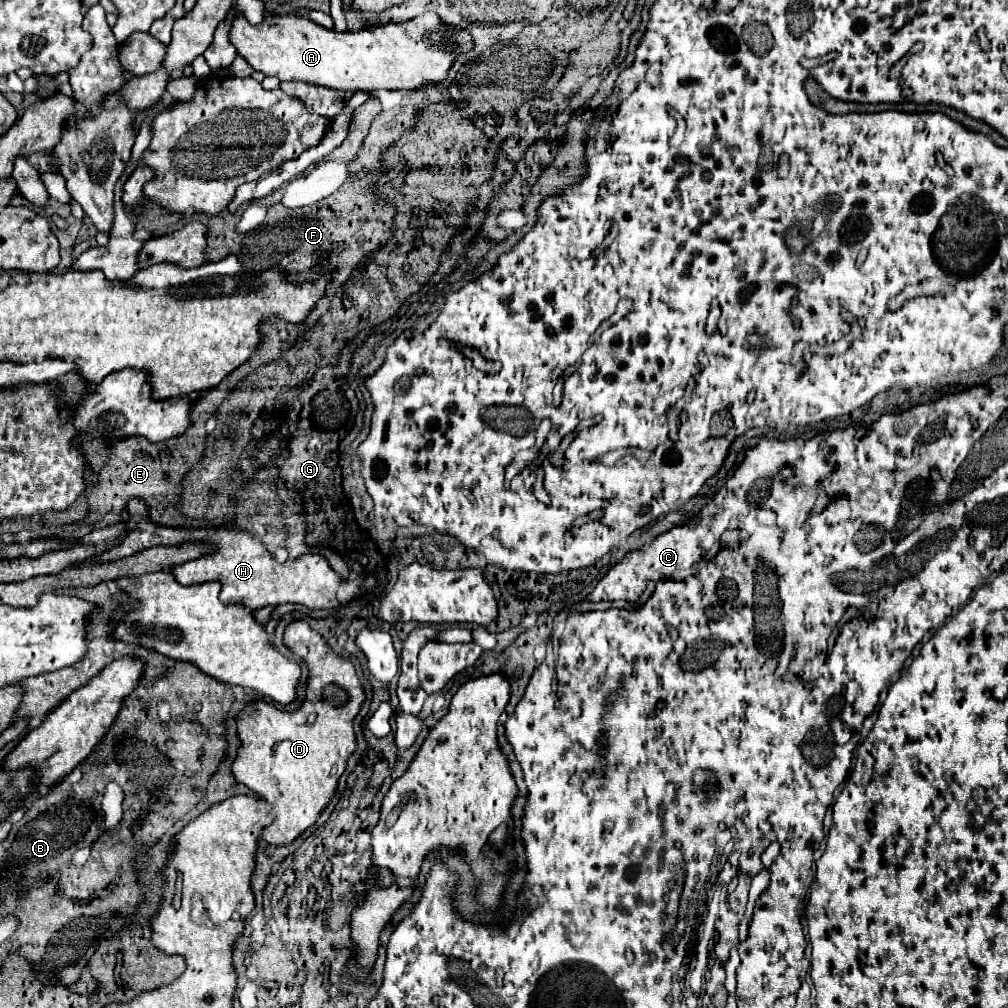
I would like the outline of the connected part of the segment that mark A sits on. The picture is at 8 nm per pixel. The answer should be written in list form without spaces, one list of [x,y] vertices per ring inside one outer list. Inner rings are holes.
[[[425,13],[405,23],[387,23],[375,25],[361,31],[331,31],[309,19],[297,19],[291,15],[265,19],[261,25],[249,25],[245,19],[235,19],[231,27],[231,43],[237,53],[245,57],[255,71],[261,71],[265,77],[279,77],[281,81],[305,81],[317,83],[331,89],[345,91],[371,91],[371,89],[389,89],[389,91],[411,91],[425,83],[437,83],[447,77],[447,71],[453,59],[459,53],[471,49],[471,37],[465,31],[453,31],[445,27],[435,13]]]

